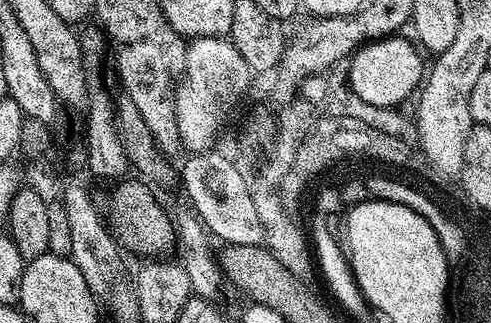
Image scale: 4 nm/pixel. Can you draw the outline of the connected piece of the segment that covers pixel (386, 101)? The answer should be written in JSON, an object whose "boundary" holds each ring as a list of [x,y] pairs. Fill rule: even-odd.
{"boundary":[[[403,35],[380,37],[378,41],[360,45],[349,58],[351,65],[348,79],[351,80],[353,91],[373,107],[389,108],[401,104],[405,98],[420,88],[425,77],[424,54],[414,44],[412,45],[403,38]]]}

